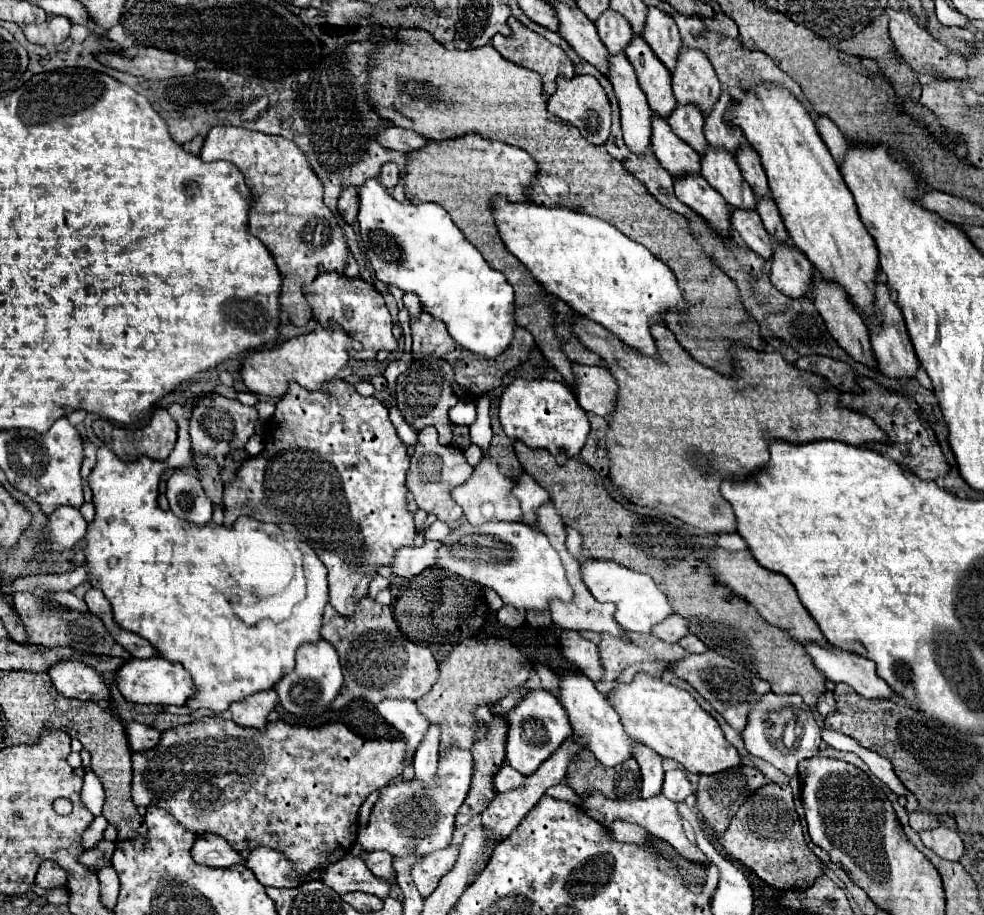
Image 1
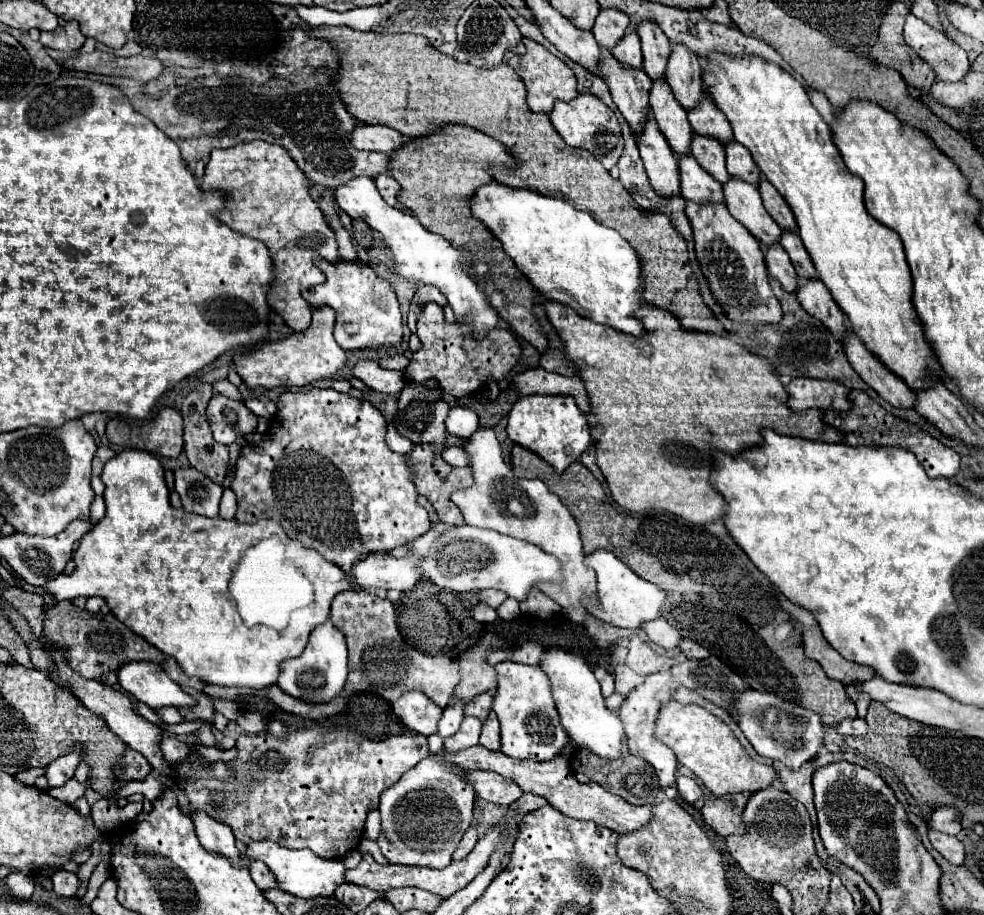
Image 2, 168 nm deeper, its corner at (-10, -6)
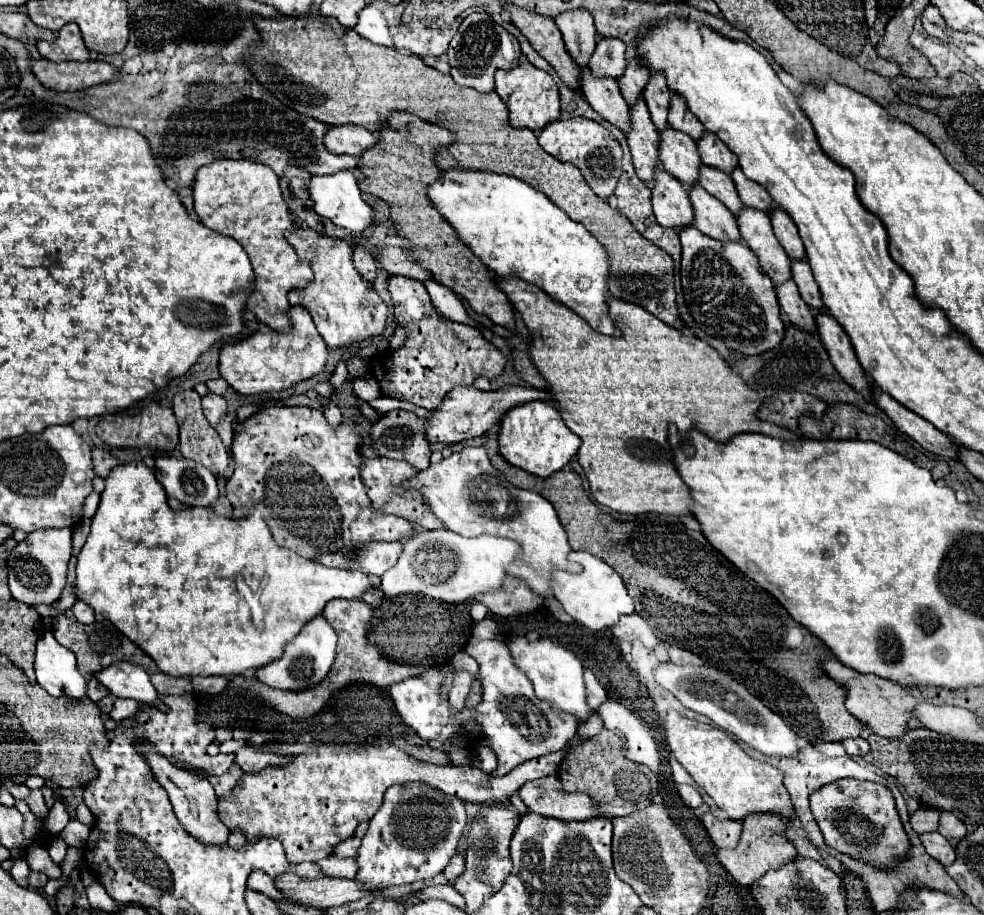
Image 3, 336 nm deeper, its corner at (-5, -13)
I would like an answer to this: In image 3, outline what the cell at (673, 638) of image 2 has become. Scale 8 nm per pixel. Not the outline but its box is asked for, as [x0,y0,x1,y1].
[611,614,659,648]

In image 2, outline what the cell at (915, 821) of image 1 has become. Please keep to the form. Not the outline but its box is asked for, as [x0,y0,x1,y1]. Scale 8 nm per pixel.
[928,807,962,835]

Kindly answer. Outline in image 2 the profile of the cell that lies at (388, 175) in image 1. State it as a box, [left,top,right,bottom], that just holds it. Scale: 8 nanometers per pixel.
[374,175,400,205]

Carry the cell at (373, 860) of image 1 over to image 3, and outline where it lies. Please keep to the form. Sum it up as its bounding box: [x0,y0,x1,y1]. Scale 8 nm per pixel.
[333,836,361,858]

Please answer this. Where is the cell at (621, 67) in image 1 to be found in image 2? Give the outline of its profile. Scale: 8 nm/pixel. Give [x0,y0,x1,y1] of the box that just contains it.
[638,117,680,195]

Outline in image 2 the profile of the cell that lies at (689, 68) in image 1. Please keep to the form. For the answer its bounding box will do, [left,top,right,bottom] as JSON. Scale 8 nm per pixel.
[688,89,732,143]

